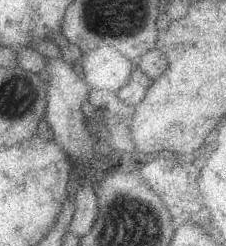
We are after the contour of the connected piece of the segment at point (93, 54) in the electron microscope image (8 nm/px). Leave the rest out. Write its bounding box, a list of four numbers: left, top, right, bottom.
[78,45,135,93]

